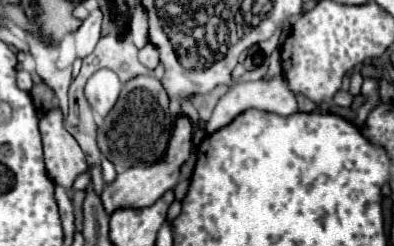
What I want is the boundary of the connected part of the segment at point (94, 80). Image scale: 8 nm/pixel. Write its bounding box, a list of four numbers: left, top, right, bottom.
[86,69,122,117]

